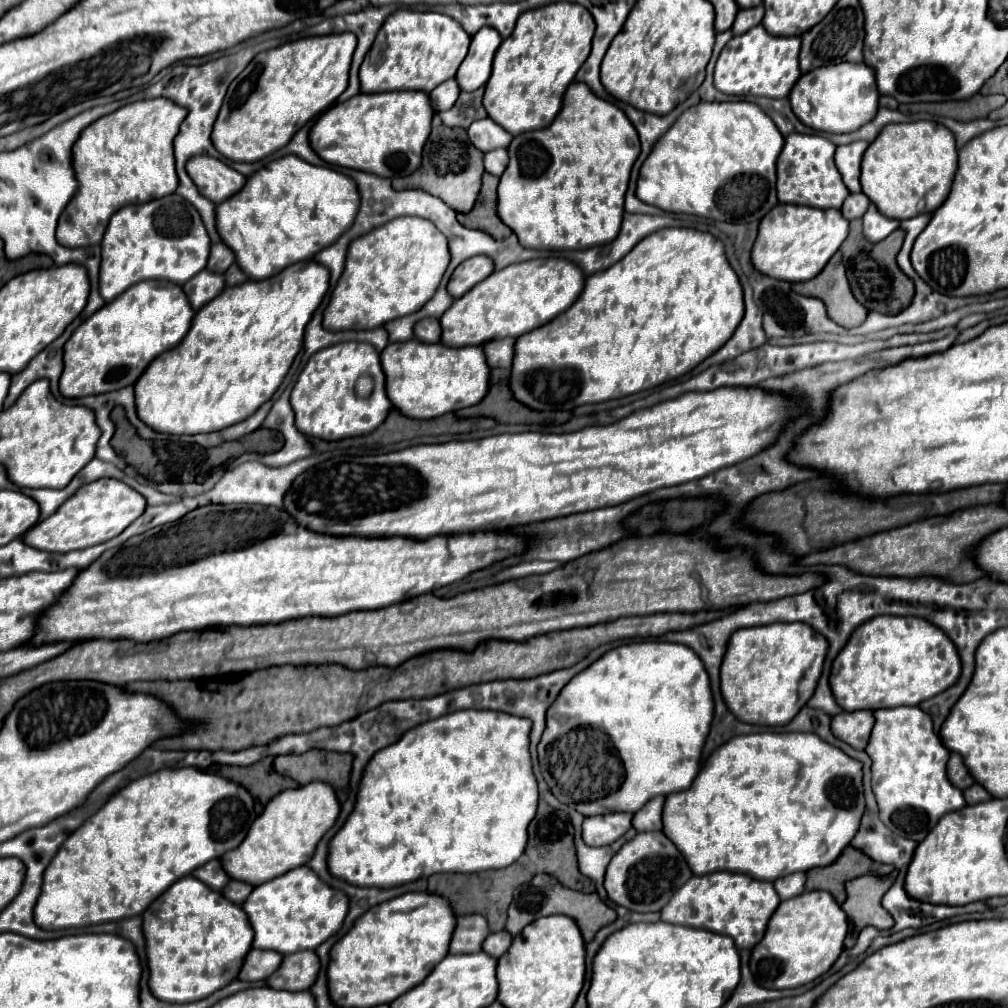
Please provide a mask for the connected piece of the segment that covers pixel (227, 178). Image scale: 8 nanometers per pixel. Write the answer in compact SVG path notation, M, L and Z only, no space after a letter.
M212 156L190 158L186 170L194 184L198 186L200 194L212 200L214 204L220 204L228 200L232 194L240 192L246 182L246 178L240 172Z

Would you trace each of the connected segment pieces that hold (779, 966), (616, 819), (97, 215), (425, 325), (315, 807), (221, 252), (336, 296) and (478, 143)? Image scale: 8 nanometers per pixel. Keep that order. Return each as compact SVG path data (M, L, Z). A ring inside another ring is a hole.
M804 892L780 902L764 938L752 948L750 970L764 988L798 988L830 970L844 950L848 918L830 892Z
M610 812L604 816L586 818L582 824L582 838L588 846L608 846L630 830L632 816L634 814Z
M168 98L140 100L118 108L90 124L74 144L78 192L68 202L56 228L56 238L68 248L100 244L110 216L128 204L164 198L178 188L172 140L188 110Z
M424 318L414 326L414 336L420 342L440 342L440 322L436 318Z
M310 782L302 788L280 792L256 818L244 844L224 854L222 864L226 874L234 880L260 886L280 874L286 874L292 868L308 864L322 836L336 824L338 814L340 802L334 788L326 782Z
M222 242L220 244L212 244L212 250L210 250L210 258L208 258L208 266L206 268L224 274L234 260L236 258L234 258L232 250L226 244L222 244Z
M402 216L378 226L350 244L344 274L324 310L324 328L330 332L372 330L418 312L436 292L448 262L448 242L432 222Z
M490 118L472 122L468 128L468 136L470 136L472 144L482 152L490 152L494 148L506 148L512 140L512 134L508 134L502 126L498 126Z

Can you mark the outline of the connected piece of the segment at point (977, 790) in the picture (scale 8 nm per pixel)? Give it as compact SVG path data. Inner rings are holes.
M972 784L968 790L964 790L964 798L966 798L966 804L976 804L976 802L990 800L992 796L980 784Z

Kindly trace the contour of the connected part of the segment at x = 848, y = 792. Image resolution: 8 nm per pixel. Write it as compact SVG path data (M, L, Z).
M762 732L762 734L734 736L726 744L718 746L712 752L712 756L708 758L708 762L704 764L704 768L700 770L700 774L696 776L696 780L692 782L692 786L686 792L674 792L674 794L666 796L664 816L662 816L662 820L664 820L662 832L684 854L688 866L694 870L696 876L718 872L718 870L730 870L730 872L744 872L744 874L750 874L754 878L762 878L762 880L774 882L776 878L782 878L784 874L806 872L806 870L816 868L816 866L824 868L824 866L830 866L832 862L836 862L840 858L840 854L844 852L844 848L856 836L856 832L860 828L860 818L864 816L864 810L866 810L866 800L864 800L864 786L862 786L862 762L850 758L840 748L824 742L818 734Z

